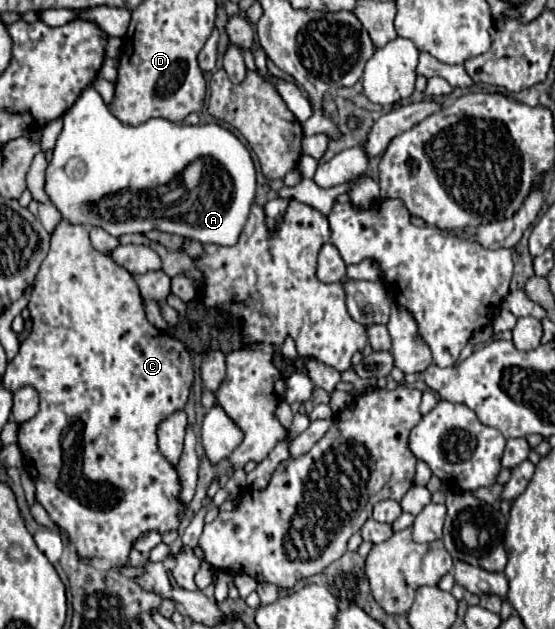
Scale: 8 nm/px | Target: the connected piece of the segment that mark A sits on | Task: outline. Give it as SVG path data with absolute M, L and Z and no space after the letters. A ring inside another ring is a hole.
M89 84L89 88L85 88L85 92L81 92L81 96L77 98L77 102L73 104L73 108L69 108L67 112L65 112L65 116L63 116L63 122L65 122L65 126L63 126L63 132L59 134L59 138L57 138L57 144L55 144L55 150L53 150L53 160L51 160L51 164L47 166L47 182L45 182L45 192L49 194L49 200L51 200L51 204L53 206L57 206L57 210L63 214L63 218L65 220L69 220L69 222L73 222L73 224L91 224L91 226L99 226L99 228L103 228L103 230L107 230L111 236L123 236L123 234L131 234L131 232L139 232L139 234L147 234L147 232L151 232L151 230L159 230L159 232L169 232L169 234L177 234L177 236L185 236L185 238L195 238L195 240L199 240L199 242L203 242L203 244L219 244L219 246L233 246L235 242L237 242L237 238L239 238L239 234L241 234L241 230L243 230L243 226L245 226L245 220L247 220L247 216L249 216L249 208L251 208L251 204L253 204L253 198L255 198L255 166L253 166L253 160L251 160L251 154L249 154L249 150L245 148L245 144L237 138L237 136L233 136L227 128L223 128L223 126L219 126L217 122L211 122L211 124L197 124L197 126L189 126L189 124L175 124L175 122L169 122L169 120L163 120L163 118L153 118L153 120L149 120L149 122L145 122L145 124L139 124L139 126L125 126L125 124L121 124L111 112L109 112L109 108L105 106L105 102L103 102L103 98L99 96L99 92L95 90L95 86L93 84ZM195 160L201 160L203 162L203 176L201 176L201 184L199 184L199 190L197 190L197 198L195 200L191 200L189 196L189 192L185 192L183 190L183 194L177 194L175 198L173 196L169 196L169 188L167 188L167 184L169 182L173 182L173 180L177 180L179 176L181 176L181 172L191 164L191 162L195 162Z

